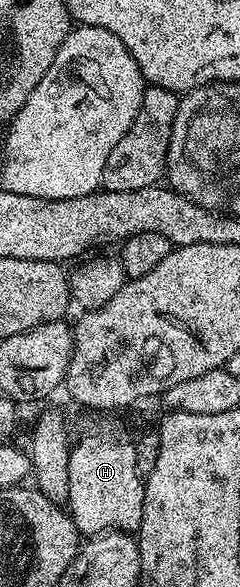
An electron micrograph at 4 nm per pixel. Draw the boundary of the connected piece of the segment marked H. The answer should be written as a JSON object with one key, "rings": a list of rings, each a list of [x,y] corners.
{"rings":[[[90,432],[73,441],[68,458],[68,515],[74,519],[83,537],[93,538],[100,532],[137,533],[144,510],[144,478],[136,470],[135,441],[122,432]]]}

